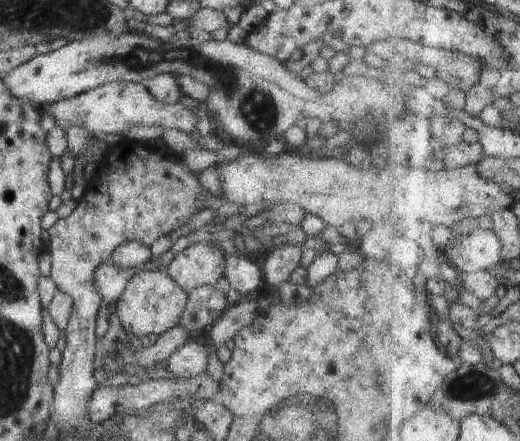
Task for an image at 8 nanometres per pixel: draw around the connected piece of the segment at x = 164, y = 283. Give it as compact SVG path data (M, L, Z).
M165 269L145 270L134 275L127 283L116 301L115 313L127 334L140 337L153 333L160 336L178 325L187 300L188 293L167 275Z

